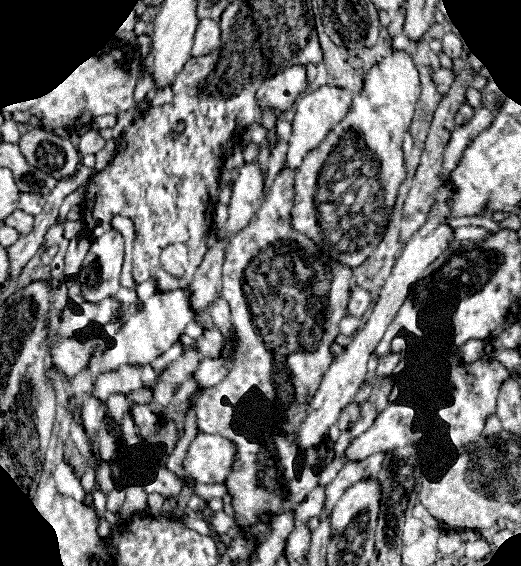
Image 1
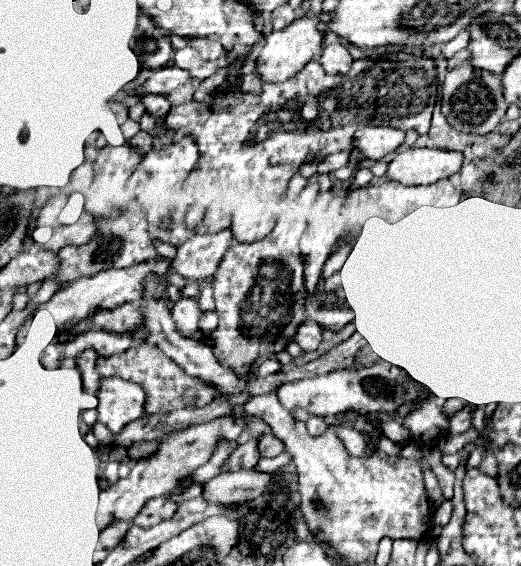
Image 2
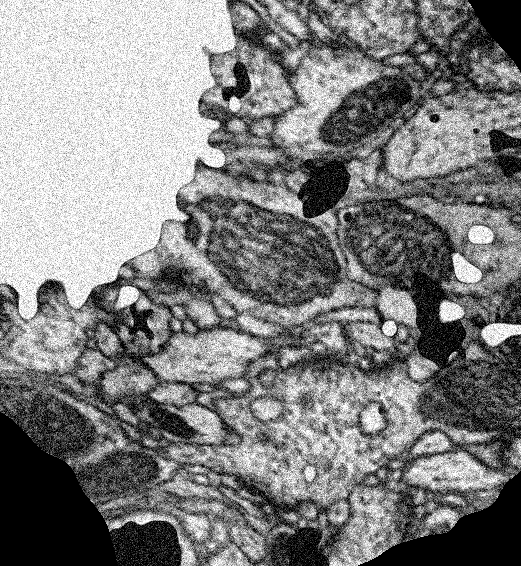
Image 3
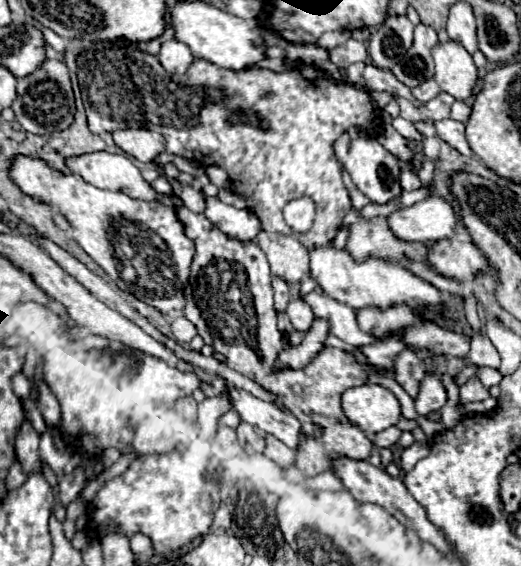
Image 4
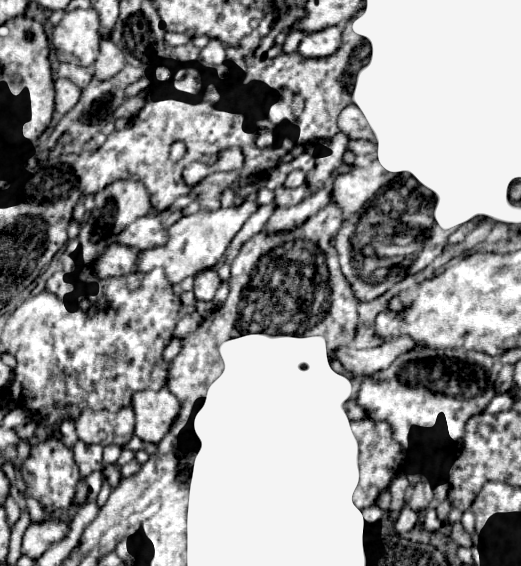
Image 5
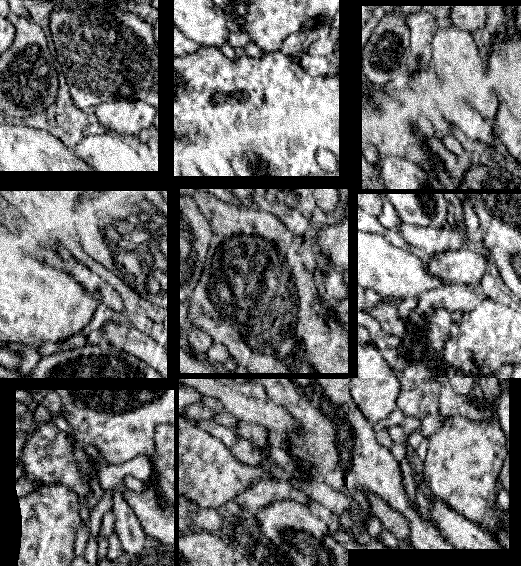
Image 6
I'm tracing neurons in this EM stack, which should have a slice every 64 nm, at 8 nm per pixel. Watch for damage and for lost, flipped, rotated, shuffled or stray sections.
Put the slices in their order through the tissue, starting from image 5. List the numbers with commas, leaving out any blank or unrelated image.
5, 3, 6, 1, 4, 2

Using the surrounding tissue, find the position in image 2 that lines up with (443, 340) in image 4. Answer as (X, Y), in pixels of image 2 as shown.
(60, 332)

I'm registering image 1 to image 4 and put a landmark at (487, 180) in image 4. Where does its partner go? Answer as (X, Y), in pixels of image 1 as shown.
(2, 312)

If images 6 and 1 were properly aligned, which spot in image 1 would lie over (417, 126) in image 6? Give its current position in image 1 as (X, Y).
(77, 224)

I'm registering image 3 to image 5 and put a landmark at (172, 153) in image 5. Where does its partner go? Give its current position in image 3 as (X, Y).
(259, 439)

